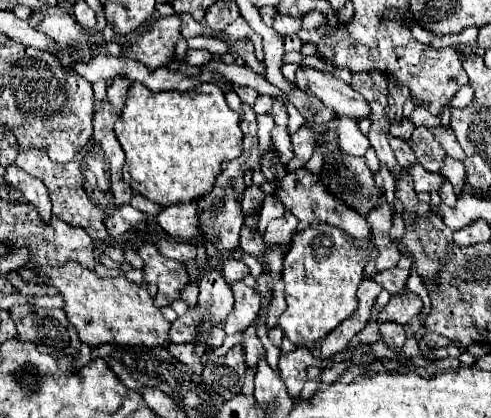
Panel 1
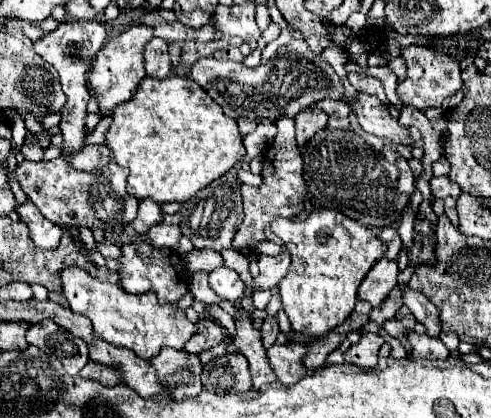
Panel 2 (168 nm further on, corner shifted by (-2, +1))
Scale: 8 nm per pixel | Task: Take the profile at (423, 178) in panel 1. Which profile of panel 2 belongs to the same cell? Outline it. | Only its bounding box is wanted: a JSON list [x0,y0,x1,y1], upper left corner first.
[430,176,462,198]

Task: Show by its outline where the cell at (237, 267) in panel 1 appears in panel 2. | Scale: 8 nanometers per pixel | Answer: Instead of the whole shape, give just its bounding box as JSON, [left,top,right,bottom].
[208,266,244,302]

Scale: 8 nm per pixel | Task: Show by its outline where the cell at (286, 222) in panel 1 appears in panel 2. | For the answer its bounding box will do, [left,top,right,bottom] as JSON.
[244,252,290,298]

